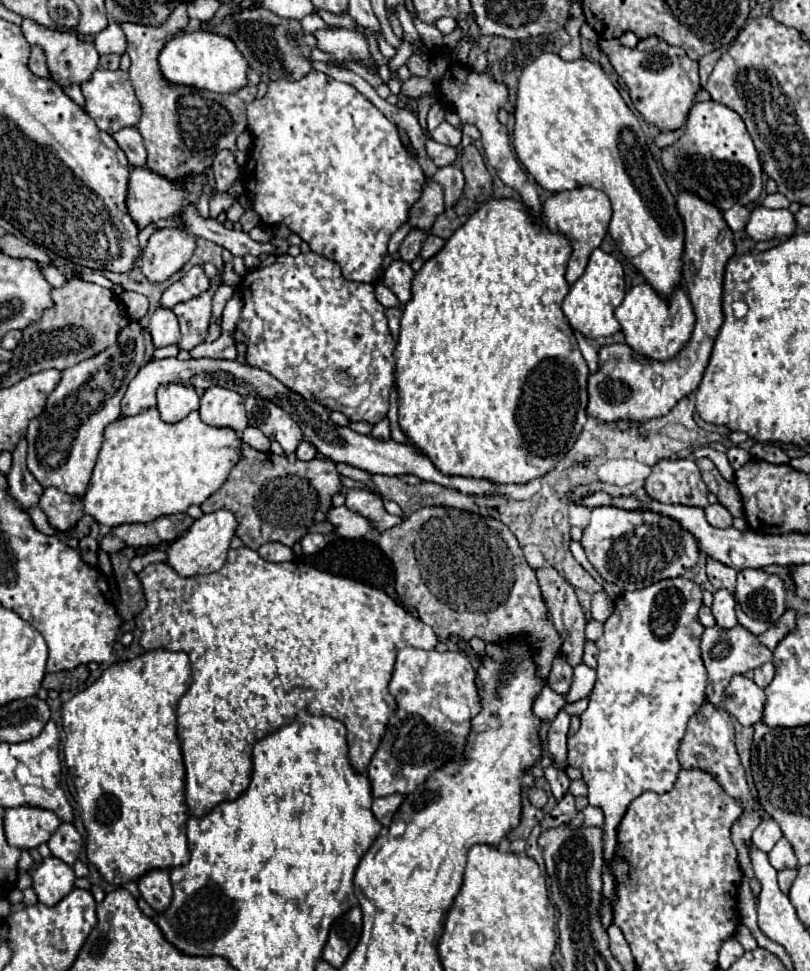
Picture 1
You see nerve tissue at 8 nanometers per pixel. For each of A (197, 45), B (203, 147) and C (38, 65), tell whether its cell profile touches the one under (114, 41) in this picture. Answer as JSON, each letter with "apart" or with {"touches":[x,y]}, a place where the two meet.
{"A":"apart","B":{"touches":[124,35]},"C":"apart"}

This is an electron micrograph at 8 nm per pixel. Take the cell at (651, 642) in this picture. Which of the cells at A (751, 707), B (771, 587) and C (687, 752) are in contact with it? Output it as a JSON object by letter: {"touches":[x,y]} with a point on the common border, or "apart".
{"A":"apart","B":"apart","C":{"touches":[683,735]}}

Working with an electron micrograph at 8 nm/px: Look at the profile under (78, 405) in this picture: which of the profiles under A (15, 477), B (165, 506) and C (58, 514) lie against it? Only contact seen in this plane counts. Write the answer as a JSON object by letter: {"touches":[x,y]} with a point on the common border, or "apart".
{"A":{"touches":[27,465]},"B":{"touches":[99,453]},"C":{"touches":[63,491]}}

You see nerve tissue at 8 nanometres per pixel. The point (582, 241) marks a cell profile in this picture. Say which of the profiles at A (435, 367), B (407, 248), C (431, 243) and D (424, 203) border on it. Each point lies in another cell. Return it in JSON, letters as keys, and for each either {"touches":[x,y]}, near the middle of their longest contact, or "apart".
{"A":{"touches":[569,244]},"B":"apart","C":"apart","D":"apart"}

